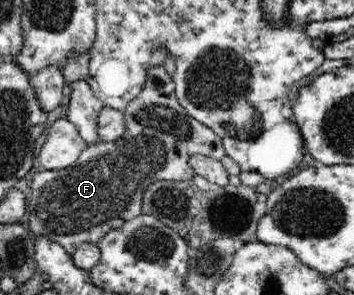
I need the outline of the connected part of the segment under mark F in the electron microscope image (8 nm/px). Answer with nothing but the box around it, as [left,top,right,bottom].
[27,65,226,255]

